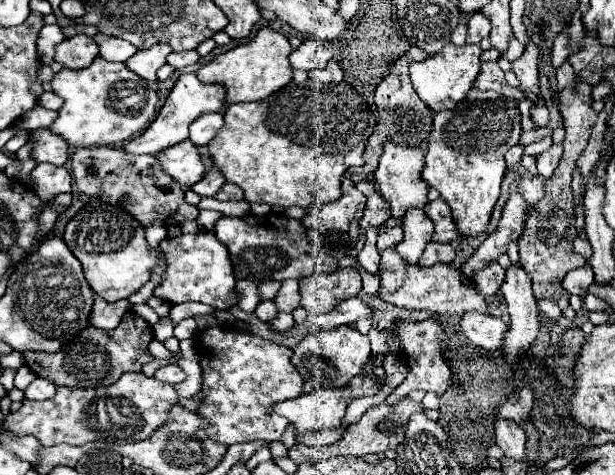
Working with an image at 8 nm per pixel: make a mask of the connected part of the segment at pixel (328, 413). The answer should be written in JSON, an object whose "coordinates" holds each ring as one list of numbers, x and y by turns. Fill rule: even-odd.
{"coordinates":[[357,375,355,379,351,379,349,385,341,387,341,389,317,389,311,393,303,393,295,399,287,399,281,401,279,405,275,405,275,413,283,415,289,423,295,425,295,435,303,435,303,433,313,433,313,431,321,431,321,429,333,429,341,425,341,419,345,415,347,405,355,399,355,397,363,397,363,395,373,395,377,393,381,387,385,385,385,381,377,379,375,375,371,377,363,377]]}

